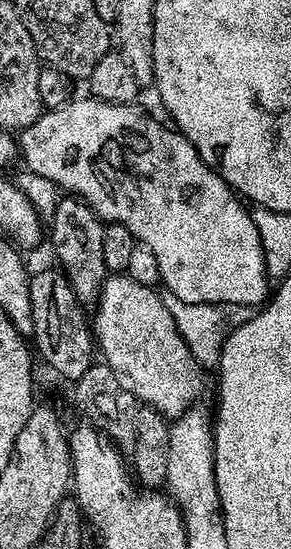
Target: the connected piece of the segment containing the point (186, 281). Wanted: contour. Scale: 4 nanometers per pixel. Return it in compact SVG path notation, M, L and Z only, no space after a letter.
M73 98L66 106L61 108L50 108L40 113L38 122L26 126L18 136L18 156L29 173L33 176L50 178L50 182L56 184L57 189L65 193L80 197L85 204L89 204L101 220L109 224L121 224L134 234L134 238L139 243L150 246L154 258L158 258L158 274L160 284L166 289L167 295L178 298L187 304L214 304L217 306L229 306L228 304L256 304L260 306L269 299L268 280L270 281L270 269L264 261L264 251L262 250L262 238L258 234L258 226L254 226L251 211L246 207L245 201L237 193L232 191L232 187L224 181L194 150L194 146L175 127L167 123L159 124L148 112L140 109L139 103L134 104L111 104L105 100L87 98L79 100Z

